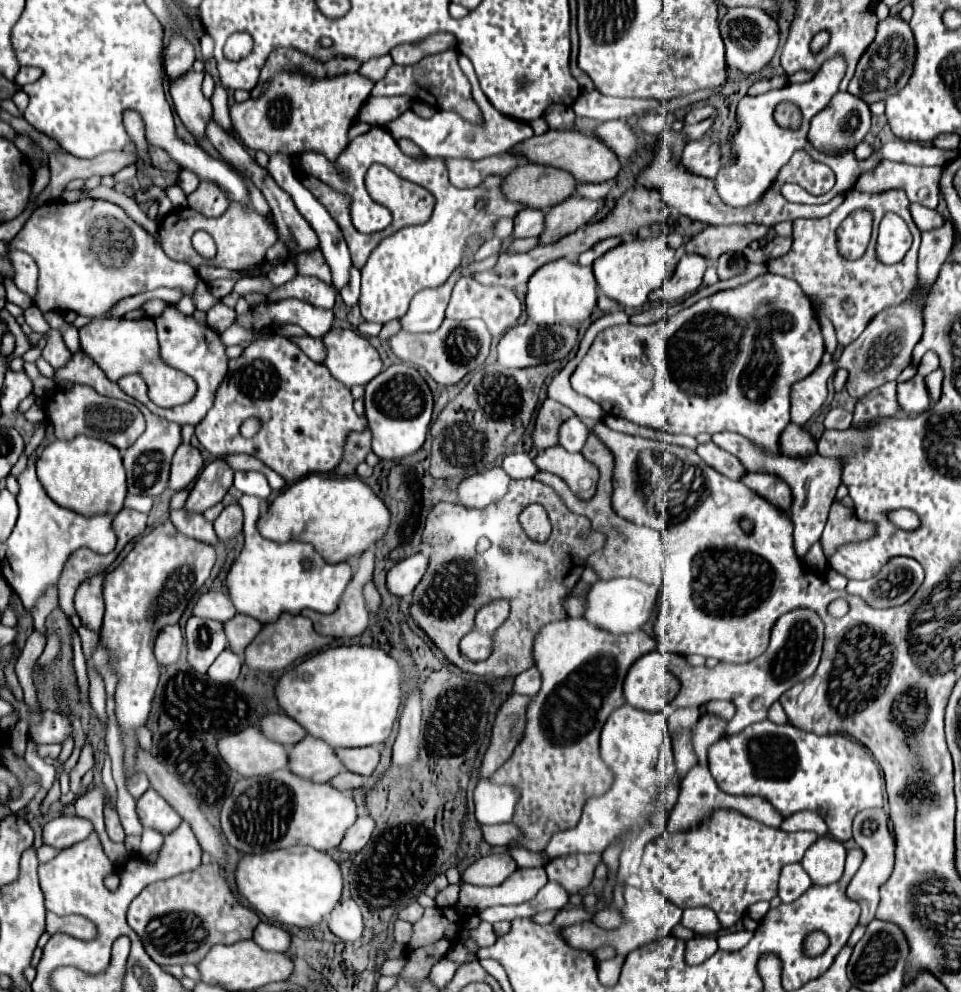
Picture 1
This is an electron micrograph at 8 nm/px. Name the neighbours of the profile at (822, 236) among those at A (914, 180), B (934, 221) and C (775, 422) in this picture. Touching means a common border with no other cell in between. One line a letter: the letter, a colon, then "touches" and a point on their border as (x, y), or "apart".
A: touches (884, 192)
B: touches (913, 219)
C: touches (795, 282)

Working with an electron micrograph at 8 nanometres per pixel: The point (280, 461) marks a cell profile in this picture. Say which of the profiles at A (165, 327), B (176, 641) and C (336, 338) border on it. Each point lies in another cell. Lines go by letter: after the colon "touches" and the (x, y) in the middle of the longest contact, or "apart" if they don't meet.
A: touches (214, 394)
B: apart
C: touches (335, 377)

